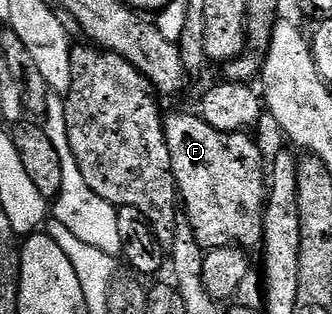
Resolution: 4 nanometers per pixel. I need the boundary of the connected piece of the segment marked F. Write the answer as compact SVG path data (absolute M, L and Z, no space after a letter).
M196 114L193 115L173 115L164 120L165 124L165 144L171 153L171 169L173 176L177 182L179 192L179 203L183 208L184 218L191 225L191 229L195 233L195 241L199 241L199 245L205 251L214 251L220 247L232 247L234 245L242 249L260 248L261 246L261 220L265 213L265 200L267 198L267 167L261 164L261 147L252 139L252 134L245 131L220 131L211 125L207 125L204 121L199 121Z

